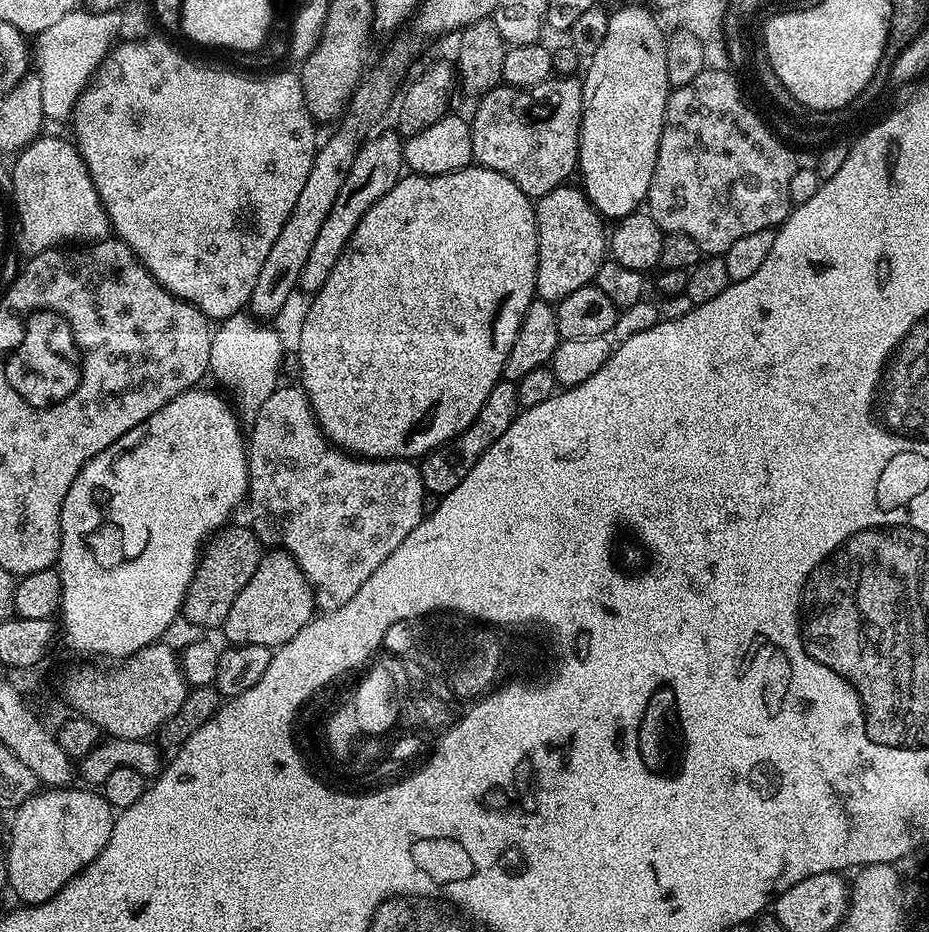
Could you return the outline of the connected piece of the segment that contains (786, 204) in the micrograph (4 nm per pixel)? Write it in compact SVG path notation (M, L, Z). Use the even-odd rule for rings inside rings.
M705 67L703 72L698 74L698 78L694 78L686 86L681 88L672 88L668 97L668 105L666 106L666 114L664 115L664 129L662 130L662 138L658 146L658 158L654 166L654 174L650 178L650 190L648 191L648 199L646 201L646 211L648 215L654 218L654 222L658 222L658 226L666 234L670 232L681 232L686 234L686 238L694 238L694 242L700 248L701 253L709 256L723 256L726 250L730 250L730 246L734 246L734 242L738 242L738 238L746 238L746 234L754 234L758 230L766 230L767 228L776 230L783 224L788 213L792 211L794 205L790 198L790 178L794 178L798 167L796 156L792 153L789 145L783 147L771 140L763 130L758 128L755 116L748 112L748 108L741 104L741 100L737 95L737 77L731 76L731 71L716 70Z

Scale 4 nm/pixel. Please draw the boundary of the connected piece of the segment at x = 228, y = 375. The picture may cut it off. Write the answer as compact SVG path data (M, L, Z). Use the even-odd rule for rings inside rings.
M237 314L223 321L212 333L208 363L211 375L216 375L217 382L232 391L235 411L241 417L254 418L258 410L262 410L262 402L278 387L276 375L280 372L280 355L284 348L279 334L268 327L272 326L257 322L251 315Z

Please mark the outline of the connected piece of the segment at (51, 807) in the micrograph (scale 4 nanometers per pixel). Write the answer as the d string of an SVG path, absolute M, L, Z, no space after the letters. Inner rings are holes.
M88 786L49 787L15 809L12 820L12 841L8 844L8 884L16 891L17 901L25 905L45 904L66 882L70 882L110 842L114 810L106 798Z

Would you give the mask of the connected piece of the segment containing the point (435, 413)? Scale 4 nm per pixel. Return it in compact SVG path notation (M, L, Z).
M469 166L460 168L456 172L448 172L444 176L417 176L415 174L405 174L400 181L395 184L390 191L382 194L366 214L362 214L362 222L354 230L354 234L348 239L348 244L344 247L344 253L338 258L334 270L330 270L330 278L326 278L323 286L311 297L312 305L308 308L308 313L304 316L304 321L300 324L300 380L304 395L307 396L309 404L312 405L312 413L316 415L316 422L321 432L328 437L335 447L351 454L356 458L365 460L410 460L423 458L429 452L453 440L459 432L466 430L478 418L478 410L490 398L490 390L502 379L504 374L504 363L510 354L510 346L514 346L514 338L522 326L522 318L526 310L531 306L532 301L537 299L536 295L536 263L538 262L538 238L536 237L536 209L533 201L525 194L521 188L510 178L498 174L489 168L479 166Z

